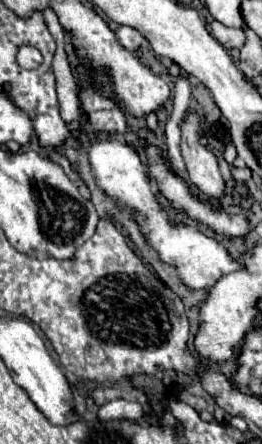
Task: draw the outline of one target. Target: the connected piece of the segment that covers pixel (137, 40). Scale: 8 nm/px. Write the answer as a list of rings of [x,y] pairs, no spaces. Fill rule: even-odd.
[[[119,26],[119,30],[115,34],[117,34],[119,44],[129,52],[135,52],[143,44],[143,36],[131,26]]]

